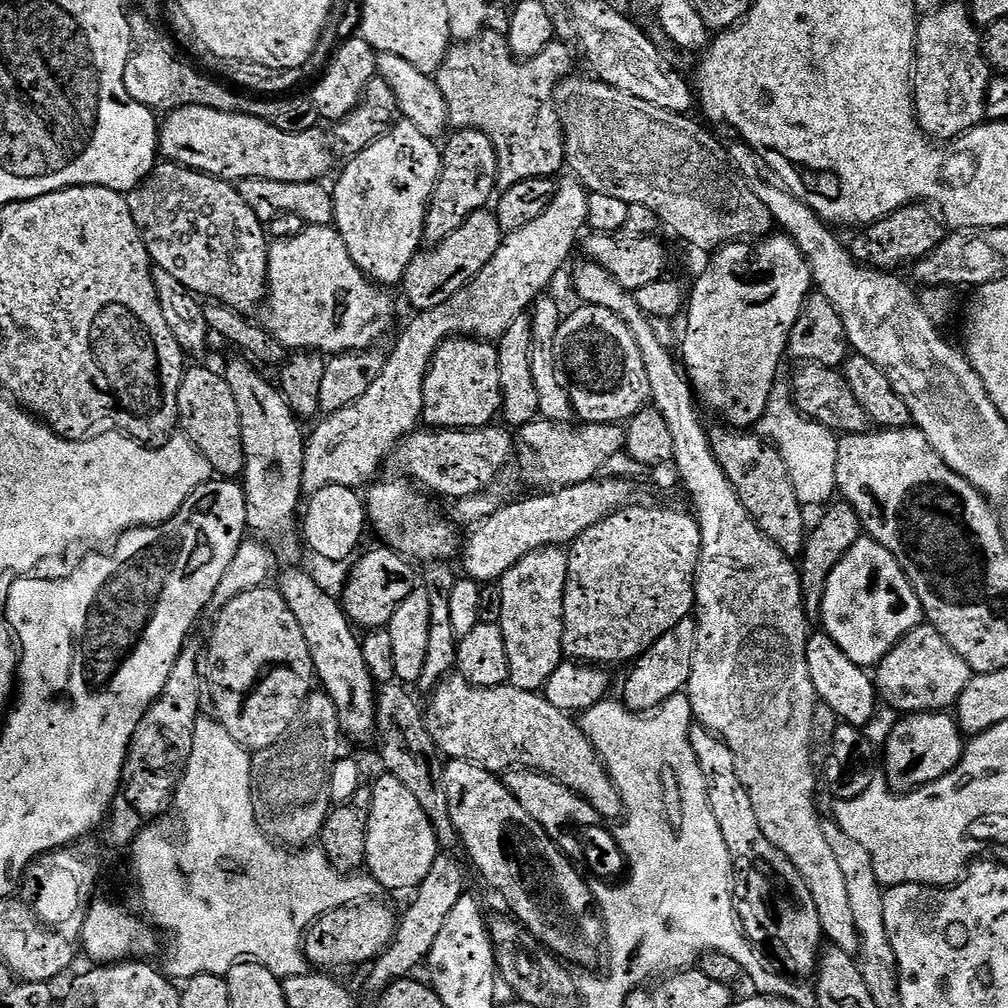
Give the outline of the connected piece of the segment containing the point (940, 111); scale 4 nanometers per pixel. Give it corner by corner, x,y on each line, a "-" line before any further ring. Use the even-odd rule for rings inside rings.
941,3
934,12
927,13
916,25
916,51
914,53
914,75
912,78
912,95
916,106
916,120
925,136
936,142
952,142
955,136
963,137
972,128
984,120
984,99
988,83
993,78
989,68
980,37
981,29
972,19
967,3

